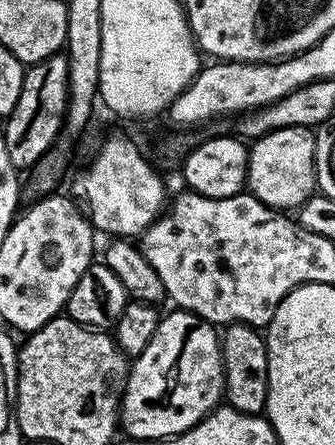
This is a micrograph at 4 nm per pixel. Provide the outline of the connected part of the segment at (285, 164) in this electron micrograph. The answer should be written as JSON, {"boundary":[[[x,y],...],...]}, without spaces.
{"boundary":[[[282,127],[282,131],[270,131],[270,135],[255,138],[248,154],[247,184],[252,196],[273,211],[299,210],[318,189],[315,132],[302,127]]]}

